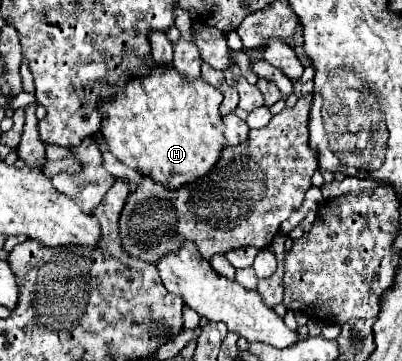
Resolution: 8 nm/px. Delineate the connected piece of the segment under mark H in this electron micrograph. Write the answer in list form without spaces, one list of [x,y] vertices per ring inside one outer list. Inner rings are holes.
[[[151,61],[151,75],[147,75],[141,81],[131,81],[125,85],[125,89],[115,95],[113,101],[101,105],[103,121],[101,121],[101,135],[105,137],[109,151],[127,167],[141,171],[145,177],[153,179],[155,183],[163,185],[165,189],[179,189],[183,185],[189,185],[207,173],[213,171],[217,165],[221,151],[225,149],[225,137],[223,137],[223,119],[219,105],[223,101],[223,95],[219,89],[211,87],[207,81],[199,79],[181,79],[175,69],[171,67],[157,67],[155,61]]]

